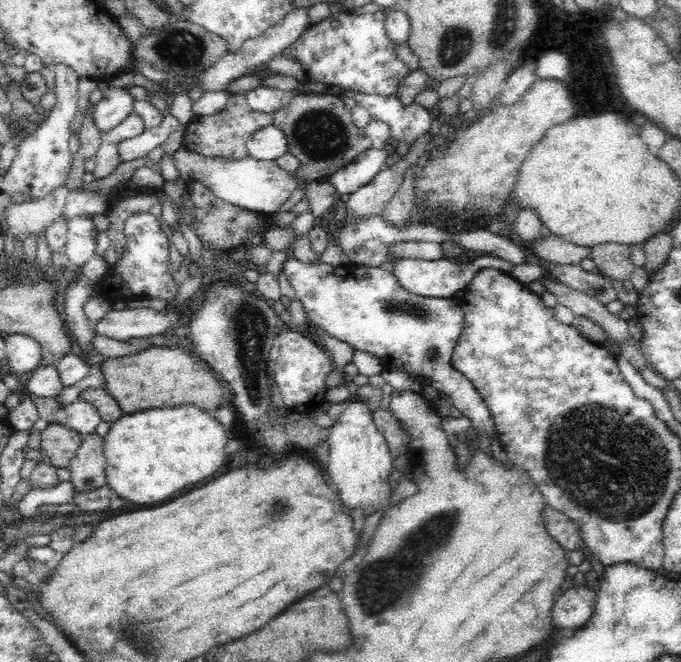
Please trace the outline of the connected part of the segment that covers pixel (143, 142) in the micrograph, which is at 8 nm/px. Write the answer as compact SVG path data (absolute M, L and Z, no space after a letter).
M165 112L164 120L160 122L160 126L144 129L144 132L138 136L118 142L117 155L122 162L146 156L156 146L164 144L168 140L168 136L172 132L176 132L180 125L180 121L172 113Z

